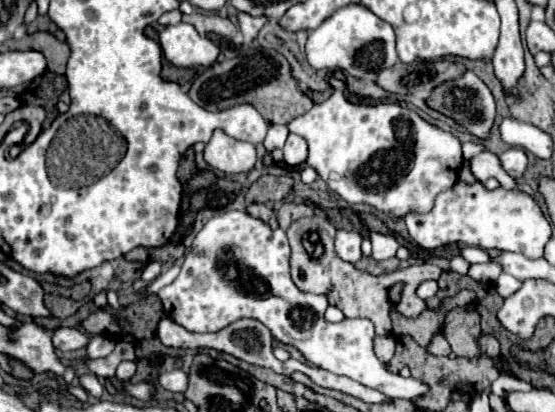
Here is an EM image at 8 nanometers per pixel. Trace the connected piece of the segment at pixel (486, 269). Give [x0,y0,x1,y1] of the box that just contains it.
[467,264,501,282]

